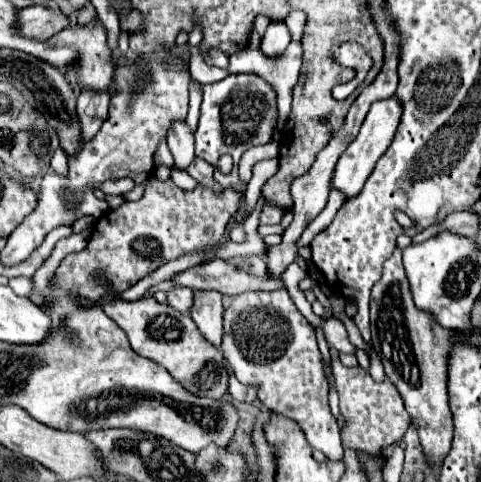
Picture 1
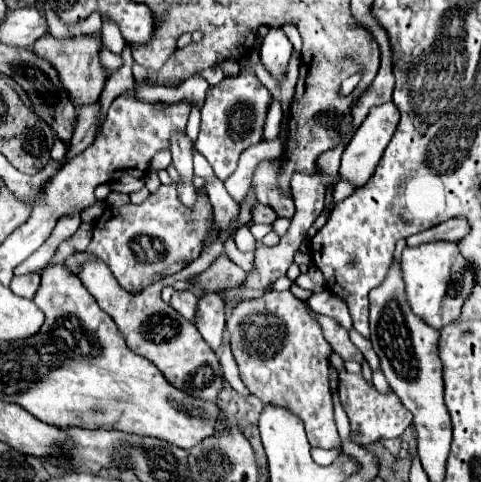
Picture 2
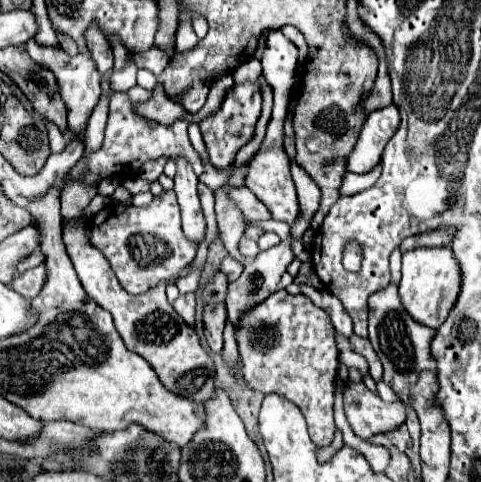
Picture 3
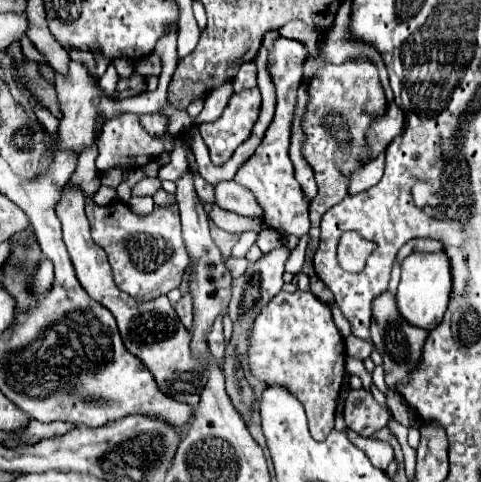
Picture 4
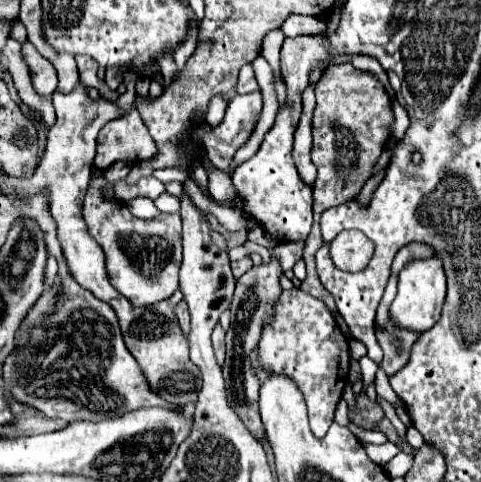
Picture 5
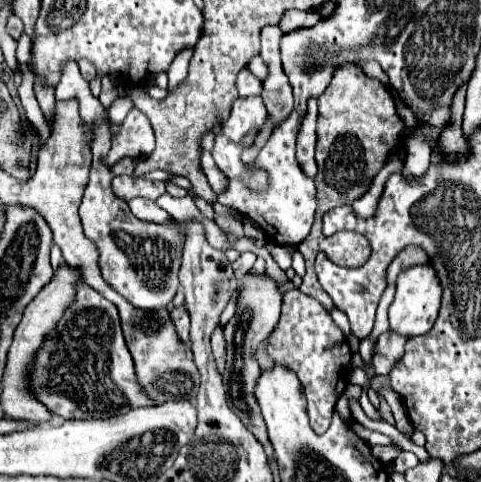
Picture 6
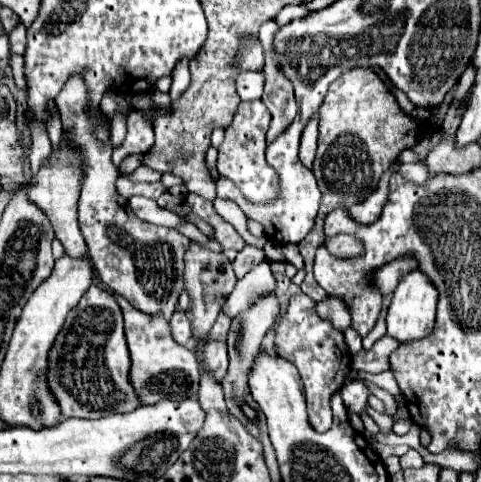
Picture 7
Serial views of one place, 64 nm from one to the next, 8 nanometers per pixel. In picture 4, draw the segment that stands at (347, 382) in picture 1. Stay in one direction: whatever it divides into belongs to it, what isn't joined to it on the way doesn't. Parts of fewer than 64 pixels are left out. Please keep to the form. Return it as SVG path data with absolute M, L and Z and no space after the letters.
M366 388L348 390L344 402L344 420L348 428L360 436L372 436L376 430L388 426L390 418L392 412L386 406L380 406Z

